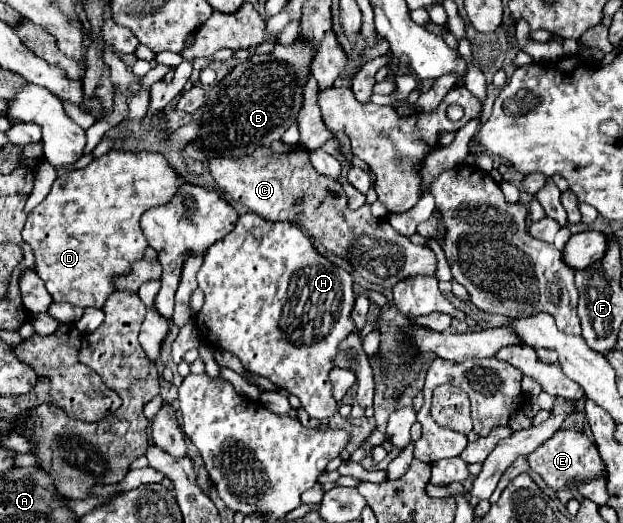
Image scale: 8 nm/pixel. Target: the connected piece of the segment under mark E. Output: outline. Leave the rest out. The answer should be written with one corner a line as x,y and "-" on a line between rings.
568,428
568,430
558,430
548,442
544,442
538,450
534,450
528,456
530,468
542,476
542,480
552,488
552,490
570,490
582,486
582,482
590,482
590,478
598,478
598,474
606,474
606,466
598,454
598,448
594,442
580,430

